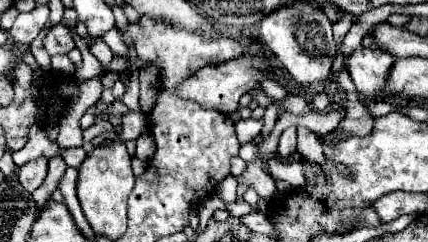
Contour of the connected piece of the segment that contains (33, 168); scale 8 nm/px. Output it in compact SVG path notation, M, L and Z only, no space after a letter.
M45 156L35 158L35 160L29 160L25 166L19 168L19 176L17 176L19 182L21 182L29 192L37 190L37 188L43 184L45 176L47 176L47 164L49 164L49 158L45 158Z

